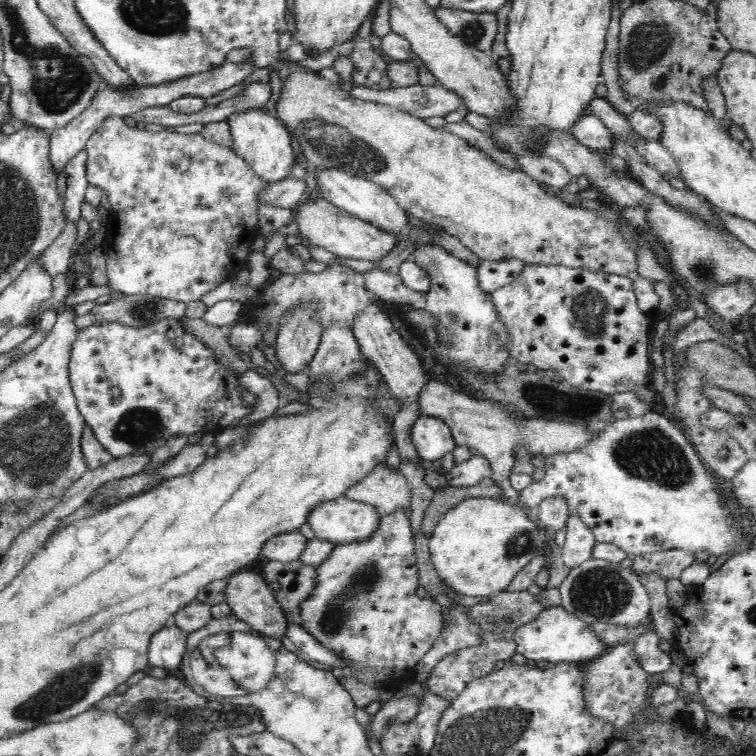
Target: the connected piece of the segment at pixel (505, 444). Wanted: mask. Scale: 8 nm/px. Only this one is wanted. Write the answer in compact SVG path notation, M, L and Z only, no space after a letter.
M428 382L419 395L421 415L435 416L443 420L451 428L457 446L466 445L481 452L482 456L490 462L492 479L504 489L503 494L513 503L520 504L518 491L509 481L509 475L516 460L513 452L516 447L524 447L530 456L538 461L556 453L580 450L599 437L599 434L588 432L587 424L574 424L567 420L530 418L521 411L503 408L503 403L478 396L474 398L442 382Z

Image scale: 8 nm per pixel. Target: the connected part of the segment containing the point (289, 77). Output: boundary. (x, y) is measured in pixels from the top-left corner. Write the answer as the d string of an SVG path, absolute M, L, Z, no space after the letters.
M288 61L289 66L287 71L285 69L279 70L283 74L284 86L281 90L278 101L276 102L277 111L276 116L284 122L290 135L296 138L299 142L299 148L303 153L303 156L308 160L310 165L319 166L320 168L343 168L346 172L351 172L356 176L362 176L368 180L374 181L379 184L384 190L388 191L388 194L392 195L397 201L397 204L401 206L408 213L422 219L422 221L430 224L438 224L444 232L450 236L454 236L456 239L462 242L463 246L466 246L469 250L476 253L481 260L501 260L504 258L518 258L523 260L525 265L546 265L546 266L564 266L566 268L582 268L591 272L602 272L607 274L616 274L619 276L626 276L630 278L635 288L635 295L638 299L638 304L642 312L651 313L655 309L659 308L658 294L652 286L652 282L649 279L642 278L638 274L638 248L636 244L628 242L628 238L618 232L618 224L622 224L620 216L621 212L618 212L620 206L617 208L614 206L604 206L604 214L602 212L590 212L582 206L576 206L564 202L557 195L550 195L550 193L545 192L541 185L534 181L530 176L526 175L524 172L515 169L510 169L492 159L490 155L486 152L479 150L472 146L465 138L461 136L456 136L452 132L448 132L442 128L434 128L421 118L416 118L408 113L396 110L394 107L375 103L370 101L363 101L350 96L348 91L340 89L338 84L321 77L318 72L313 72L310 69L301 67L300 65L292 61Z

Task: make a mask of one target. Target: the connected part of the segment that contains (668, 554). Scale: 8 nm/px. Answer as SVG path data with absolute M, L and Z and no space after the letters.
M680 549L653 552L650 554L636 555L633 560L633 572L638 576L646 576L648 572L660 574L664 581L668 578L681 578L682 571L695 561L690 555Z

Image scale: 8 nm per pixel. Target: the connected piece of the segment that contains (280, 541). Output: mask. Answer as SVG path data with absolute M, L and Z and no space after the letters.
M300 531L279 534L266 542L261 554L270 561L294 562L300 558L308 541Z

